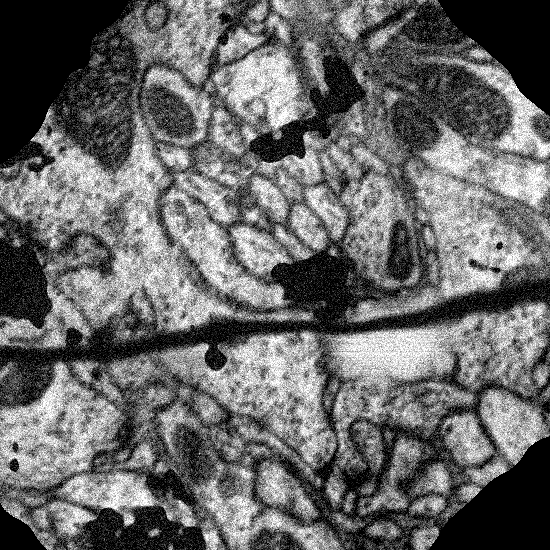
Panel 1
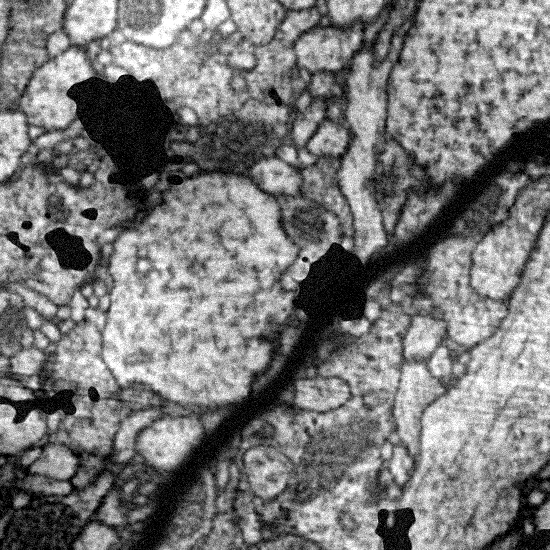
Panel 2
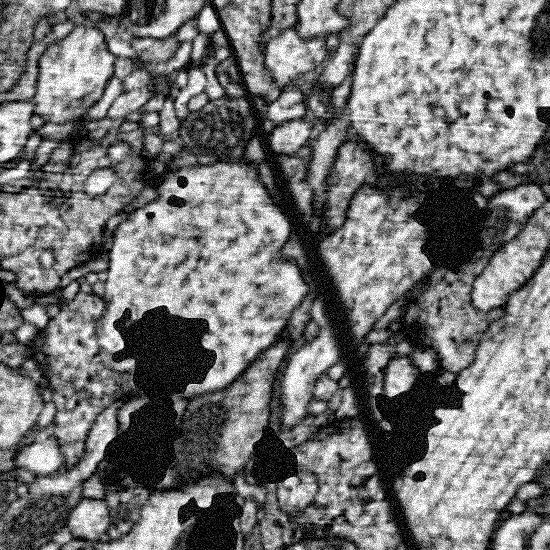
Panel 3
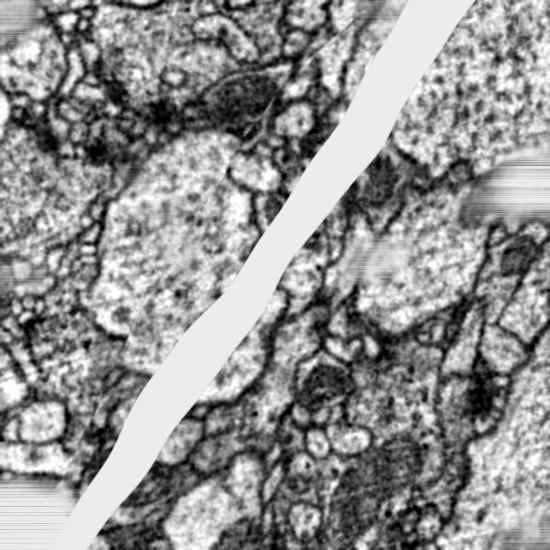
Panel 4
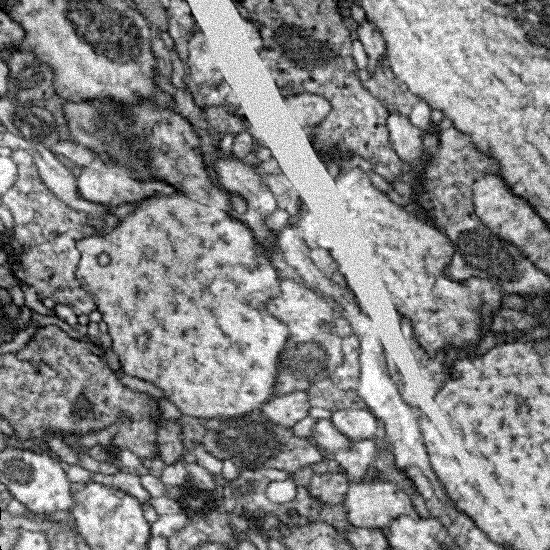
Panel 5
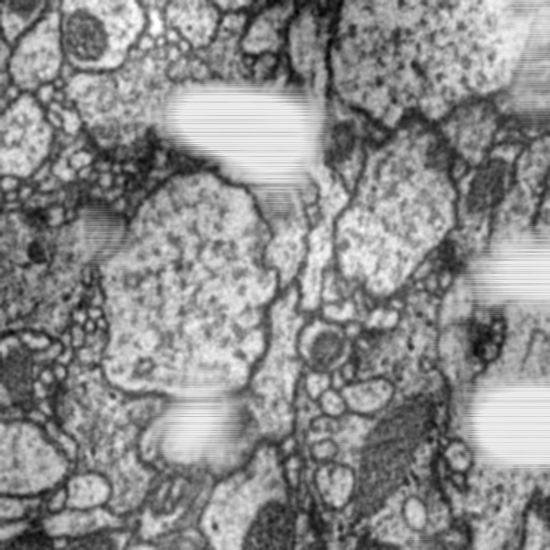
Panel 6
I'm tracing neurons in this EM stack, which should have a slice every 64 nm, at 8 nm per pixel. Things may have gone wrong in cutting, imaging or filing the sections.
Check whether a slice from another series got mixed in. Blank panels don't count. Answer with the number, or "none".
1

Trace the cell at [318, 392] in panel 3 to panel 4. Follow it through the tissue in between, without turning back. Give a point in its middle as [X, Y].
[316, 443]

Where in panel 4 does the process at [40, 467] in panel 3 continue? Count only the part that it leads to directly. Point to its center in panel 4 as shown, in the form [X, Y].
[45, 422]

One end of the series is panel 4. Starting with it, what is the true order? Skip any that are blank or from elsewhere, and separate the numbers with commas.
4, 6, 2, 5, 3

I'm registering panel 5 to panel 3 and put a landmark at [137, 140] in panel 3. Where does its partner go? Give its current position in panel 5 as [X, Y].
[161, 451]

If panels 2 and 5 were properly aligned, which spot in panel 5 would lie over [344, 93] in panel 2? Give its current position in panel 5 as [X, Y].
[388, 463]

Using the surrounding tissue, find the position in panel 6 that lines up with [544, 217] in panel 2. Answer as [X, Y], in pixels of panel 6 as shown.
[546, 175]

